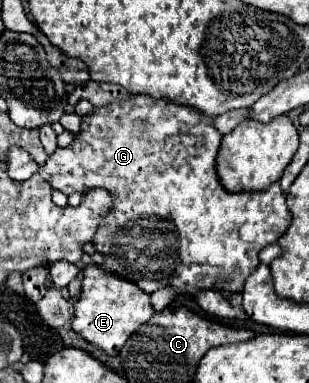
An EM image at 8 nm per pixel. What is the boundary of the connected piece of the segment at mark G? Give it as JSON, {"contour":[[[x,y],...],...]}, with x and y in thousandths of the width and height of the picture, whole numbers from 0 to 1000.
{"contour":[[[417,248],[398,264],[307,279],[294,300],[275,300],[262,352],[223,384],[184,389],[120,452],[210,509],[282,504],[288,493],[346,493],[359,504],[359,551],[301,624],[307,655],[340,671],[327,692],[340,708],[424,728],[482,770],[521,749],[566,749],[618,775],[657,755],[689,755],[741,781],[748,765],[780,765],[793,728],[832,702],[838,655],[929,603],[942,556],[903,478],[883,478],[851,504],[735,504],[696,452],[709,373],[715,347],[689,332],[689,305],[663,305],[625,279]]]}

